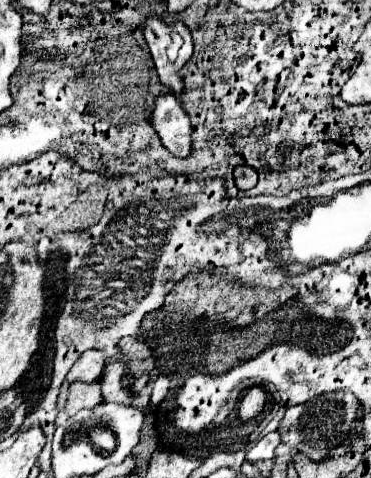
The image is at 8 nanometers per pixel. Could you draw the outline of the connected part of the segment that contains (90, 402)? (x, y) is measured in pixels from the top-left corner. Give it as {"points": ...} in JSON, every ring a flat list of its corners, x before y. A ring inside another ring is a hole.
{"points":[[73,382,69,386,69,396,67,396,67,406,65,412,69,416,75,416,83,408,95,408,97,404,103,402,101,396,101,382]]}

